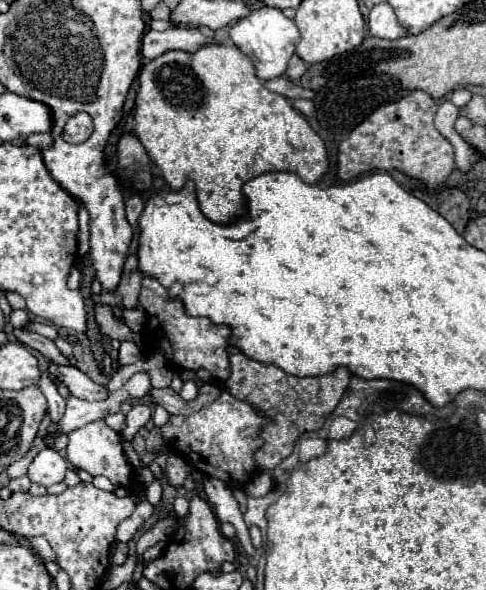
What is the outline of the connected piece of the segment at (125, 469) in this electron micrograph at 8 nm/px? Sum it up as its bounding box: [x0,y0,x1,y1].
[66,419,142,495]

